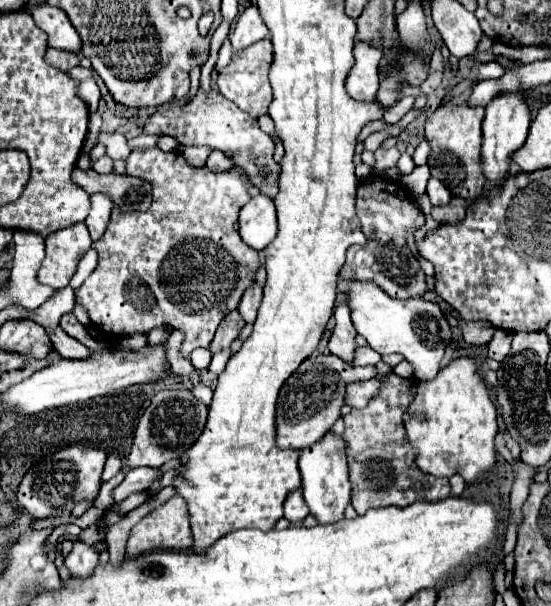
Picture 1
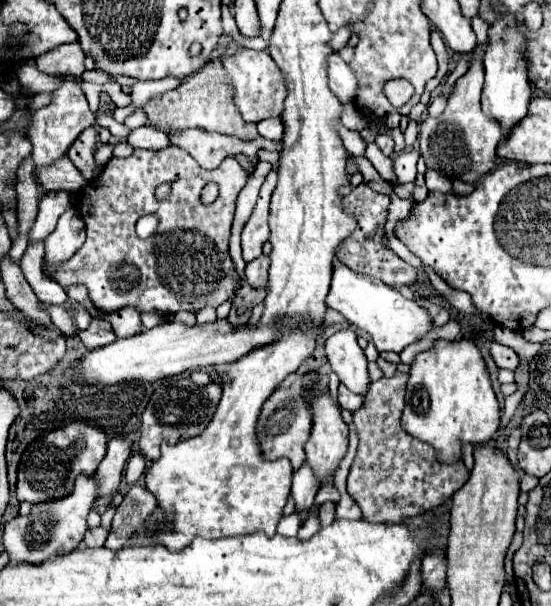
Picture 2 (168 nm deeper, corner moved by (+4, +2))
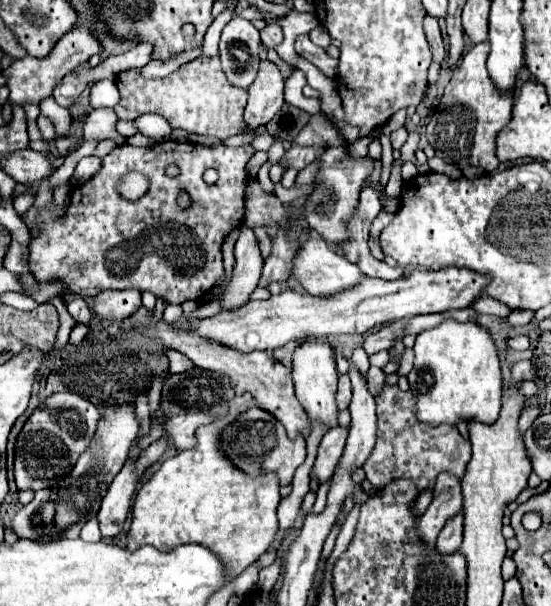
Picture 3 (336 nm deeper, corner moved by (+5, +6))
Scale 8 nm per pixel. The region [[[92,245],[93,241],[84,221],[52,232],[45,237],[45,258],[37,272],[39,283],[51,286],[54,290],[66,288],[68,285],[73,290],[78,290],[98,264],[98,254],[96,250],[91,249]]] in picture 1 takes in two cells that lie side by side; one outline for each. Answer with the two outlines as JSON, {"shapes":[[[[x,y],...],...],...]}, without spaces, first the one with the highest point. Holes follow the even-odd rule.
{"shapes":[[[[84,221],[45,237],[45,258],[37,272],[39,283],[51,286],[54,290],[66,288],[82,256],[91,250],[92,245]]],[[[91,249],[87,252],[86,255],[82,256],[76,272],[70,280],[70,287],[75,291],[78,290],[80,286],[82,286],[84,280],[86,280],[86,278],[92,274],[93,270],[95,270],[97,264],[98,254],[96,253],[96,250]]]]}

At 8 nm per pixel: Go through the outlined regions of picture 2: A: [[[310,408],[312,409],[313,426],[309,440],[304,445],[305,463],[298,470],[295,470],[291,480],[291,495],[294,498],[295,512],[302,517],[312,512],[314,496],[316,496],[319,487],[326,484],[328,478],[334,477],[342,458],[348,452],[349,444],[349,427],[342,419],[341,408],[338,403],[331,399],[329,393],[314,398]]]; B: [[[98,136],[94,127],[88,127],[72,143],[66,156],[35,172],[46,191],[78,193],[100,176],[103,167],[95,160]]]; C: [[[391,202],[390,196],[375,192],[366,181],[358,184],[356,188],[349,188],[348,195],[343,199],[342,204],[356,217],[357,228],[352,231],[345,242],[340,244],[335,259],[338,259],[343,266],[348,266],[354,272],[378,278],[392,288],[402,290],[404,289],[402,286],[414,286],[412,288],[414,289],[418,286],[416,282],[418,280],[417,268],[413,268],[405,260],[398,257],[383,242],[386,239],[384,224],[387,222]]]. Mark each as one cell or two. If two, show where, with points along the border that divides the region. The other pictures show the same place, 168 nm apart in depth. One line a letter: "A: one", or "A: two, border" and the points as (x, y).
A: two, border (304, 463), (311, 470), (319, 486)
B: two, border (67, 155), (73, 165), (88, 181)
C: one

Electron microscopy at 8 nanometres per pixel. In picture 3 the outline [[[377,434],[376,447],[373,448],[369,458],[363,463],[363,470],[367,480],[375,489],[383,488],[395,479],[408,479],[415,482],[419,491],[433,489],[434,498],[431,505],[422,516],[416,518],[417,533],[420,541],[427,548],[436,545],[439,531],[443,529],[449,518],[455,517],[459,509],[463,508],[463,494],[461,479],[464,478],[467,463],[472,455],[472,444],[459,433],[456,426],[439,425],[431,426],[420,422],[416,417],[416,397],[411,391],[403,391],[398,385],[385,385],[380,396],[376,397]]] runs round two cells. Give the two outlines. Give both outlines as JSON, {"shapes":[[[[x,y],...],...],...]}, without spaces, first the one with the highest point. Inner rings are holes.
{"shapes":[[[[385,385],[376,397],[376,418],[376,447],[362,467],[375,489],[395,479],[408,479],[423,492],[434,489],[439,474],[451,473],[456,478],[464,478],[472,455],[469,439],[465,439],[456,426],[431,426],[420,422],[416,417],[416,397],[411,391],[404,392],[398,385]]],[[[439,474],[432,491],[434,498],[431,505],[422,516],[416,518],[417,533],[427,548],[436,545],[439,531],[443,529],[447,520],[455,517],[459,509],[463,508],[461,479],[455,475]]]]}

